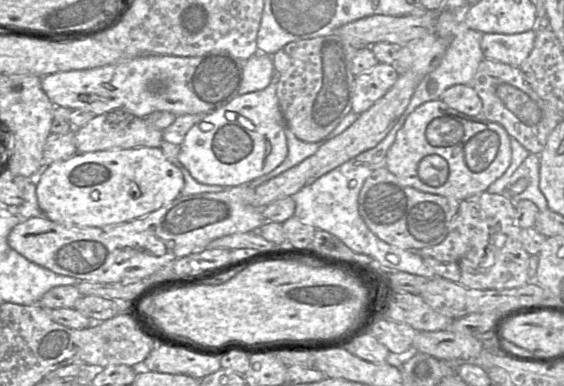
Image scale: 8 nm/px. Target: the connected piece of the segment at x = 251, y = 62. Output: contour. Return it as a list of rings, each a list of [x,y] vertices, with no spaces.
[[[256,53],[245,62],[239,95],[265,89],[275,74],[273,59],[265,53]]]

